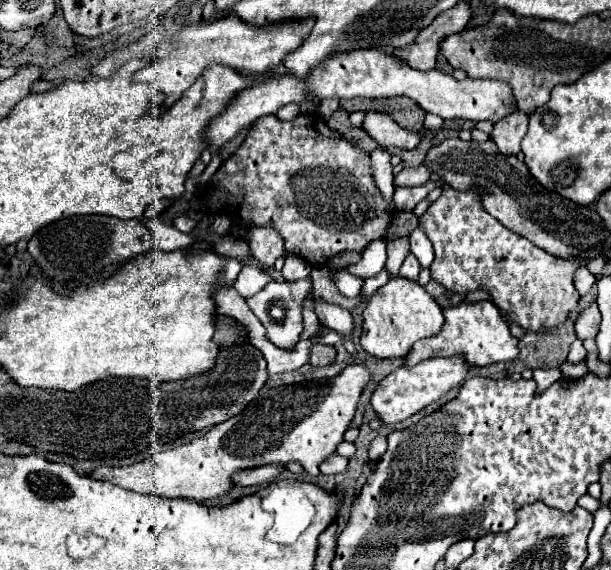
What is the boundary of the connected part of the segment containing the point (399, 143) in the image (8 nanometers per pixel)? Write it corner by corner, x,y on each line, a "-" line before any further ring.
368,112
362,126
368,132
368,136
378,146
384,146
384,148
414,150
422,140
422,132
402,128
388,114
380,114
380,112

